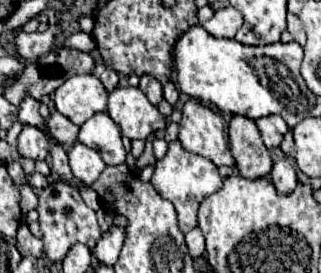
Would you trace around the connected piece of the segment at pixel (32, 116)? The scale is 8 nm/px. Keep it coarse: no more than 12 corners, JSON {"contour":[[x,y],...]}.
{"contour":[[34,98],[20,106],[18,120],[46,132],[46,120],[40,116]]}

